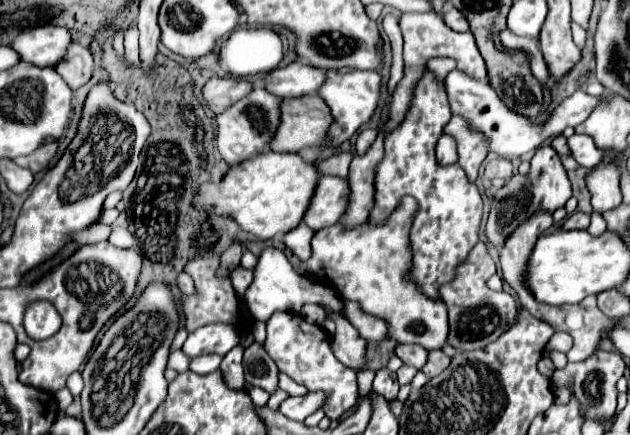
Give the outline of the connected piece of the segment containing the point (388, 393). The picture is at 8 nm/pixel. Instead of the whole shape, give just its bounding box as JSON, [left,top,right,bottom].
[373,369,399,401]

